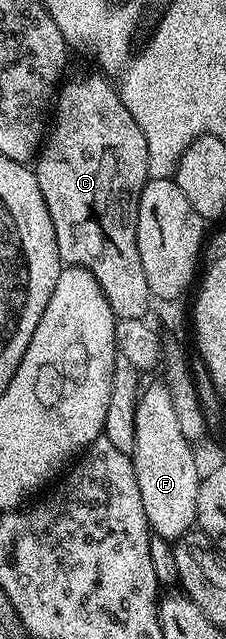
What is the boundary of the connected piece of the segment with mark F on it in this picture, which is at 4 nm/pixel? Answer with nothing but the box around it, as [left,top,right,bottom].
[131,381,202,541]

